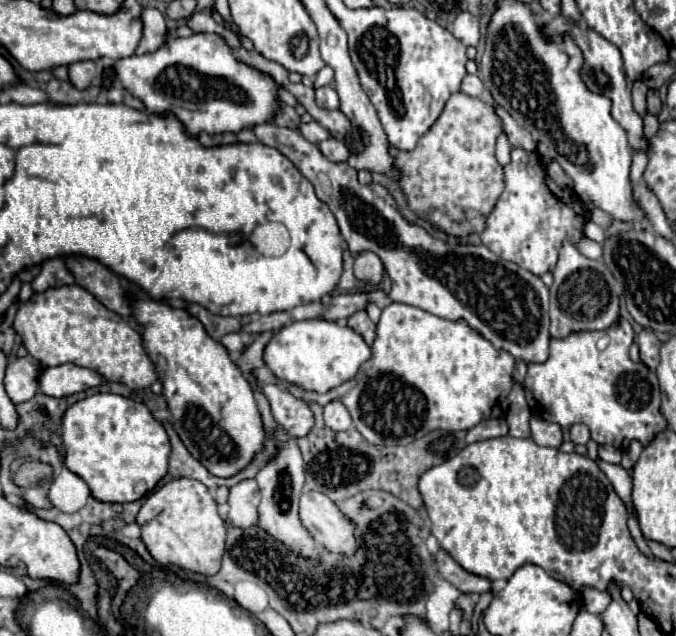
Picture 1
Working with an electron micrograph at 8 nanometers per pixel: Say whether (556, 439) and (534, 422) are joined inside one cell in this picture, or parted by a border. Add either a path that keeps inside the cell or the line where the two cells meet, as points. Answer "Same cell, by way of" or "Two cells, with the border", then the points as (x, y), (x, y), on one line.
Same cell, by way of (542, 437)

